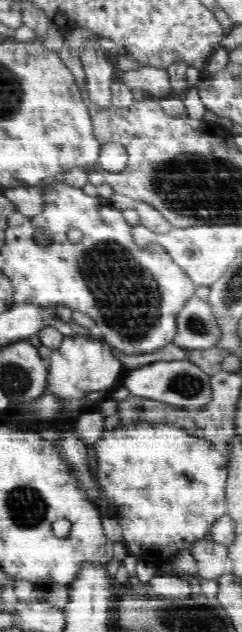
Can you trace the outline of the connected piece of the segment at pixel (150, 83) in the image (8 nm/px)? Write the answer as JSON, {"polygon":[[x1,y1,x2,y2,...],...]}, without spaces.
{"polygon":[[142,66,127,72,119,72,117,76,126,87,134,91,149,93,152,97,164,98,172,93,166,68]]}

